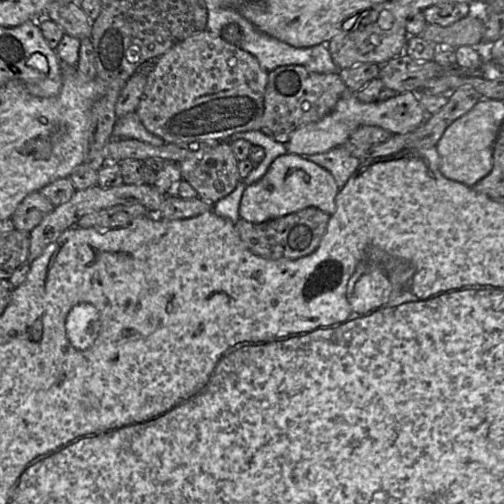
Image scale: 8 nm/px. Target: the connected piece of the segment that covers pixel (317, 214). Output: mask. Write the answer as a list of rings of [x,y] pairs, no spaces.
[[[309,207],[262,223],[252,223],[240,218],[234,225],[241,240],[253,254],[266,259],[299,259],[318,248],[329,220],[329,214]]]

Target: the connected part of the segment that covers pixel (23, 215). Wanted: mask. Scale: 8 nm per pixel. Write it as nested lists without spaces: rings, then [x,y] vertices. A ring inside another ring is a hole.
[[[39,191],[27,195],[11,219],[15,229],[31,232],[54,209],[53,204]]]

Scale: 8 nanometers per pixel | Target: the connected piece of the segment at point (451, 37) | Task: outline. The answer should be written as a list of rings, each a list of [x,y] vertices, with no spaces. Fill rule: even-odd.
[[[468,15],[446,27],[427,24],[420,37],[430,43],[457,48],[475,46],[482,41],[483,35],[483,20],[478,16]]]

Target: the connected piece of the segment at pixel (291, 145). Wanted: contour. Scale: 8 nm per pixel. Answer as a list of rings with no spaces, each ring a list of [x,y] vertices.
[[[351,91],[339,99],[334,109],[317,122],[295,129],[284,144],[290,154],[312,155],[325,153],[343,145],[360,126],[378,126],[393,134],[412,132],[426,119],[427,114],[419,102],[416,92],[406,91],[384,101],[363,103]]]

